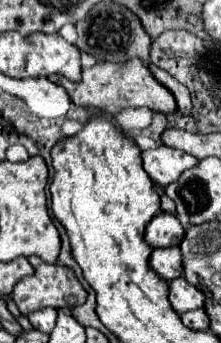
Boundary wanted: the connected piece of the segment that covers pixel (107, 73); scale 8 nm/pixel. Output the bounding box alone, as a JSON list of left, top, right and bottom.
[49,58,177,114]

